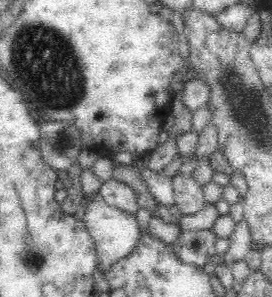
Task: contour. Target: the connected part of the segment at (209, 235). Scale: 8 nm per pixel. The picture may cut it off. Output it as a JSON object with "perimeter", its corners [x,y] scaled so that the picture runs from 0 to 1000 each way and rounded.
{"perimeter":[[[787,764],[739,774],[676,774],[629,818],[662,879],[721,899],[750,899],[794,855],[787,818],[794,818]]]}

